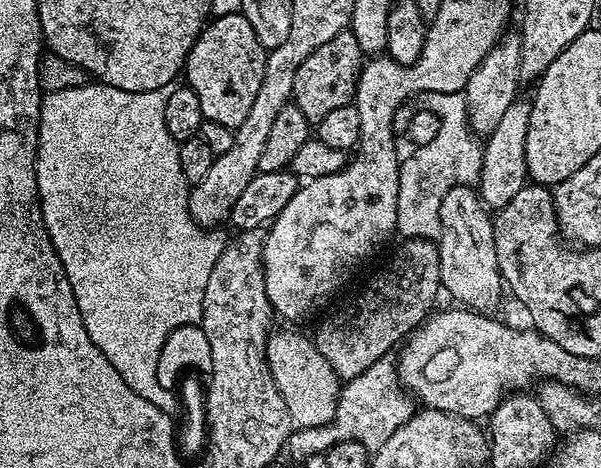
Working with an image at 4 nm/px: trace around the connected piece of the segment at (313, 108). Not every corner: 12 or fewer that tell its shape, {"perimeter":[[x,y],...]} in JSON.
{"perimeter":[[349,29],[295,73],[310,121],[353,103],[363,52]]}

